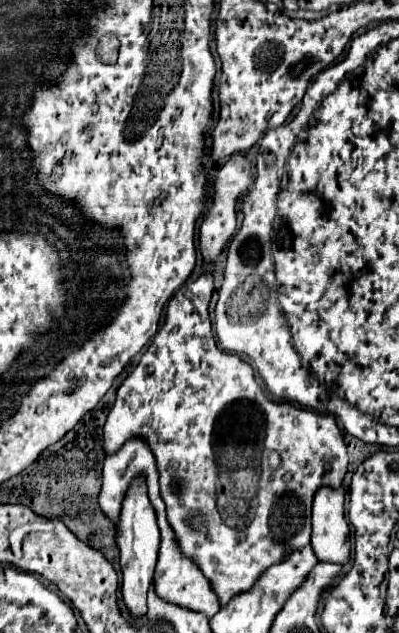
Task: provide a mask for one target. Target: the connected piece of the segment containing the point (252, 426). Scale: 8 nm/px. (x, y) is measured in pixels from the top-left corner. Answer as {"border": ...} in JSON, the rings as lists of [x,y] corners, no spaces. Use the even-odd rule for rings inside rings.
{"border":[[[202,274],[170,298],[164,326],[152,338],[140,364],[118,388],[116,402],[104,426],[104,450],[112,454],[132,436],[142,436],[150,444],[158,462],[160,492],[166,502],[168,522],[174,526],[178,544],[182,552],[194,558],[206,578],[210,578],[220,604],[226,606],[232,596],[250,590],[252,582],[256,582],[268,566],[310,542],[312,496],[322,484],[342,484],[348,470],[348,454],[336,418],[316,414],[292,402],[276,402],[268,394],[264,396],[264,390],[258,388],[254,378],[254,368],[240,356],[224,354],[216,346],[208,316],[212,292],[212,276]],[[272,452],[282,456],[280,468],[268,464]],[[246,470],[260,474],[258,506],[248,506]]]}

